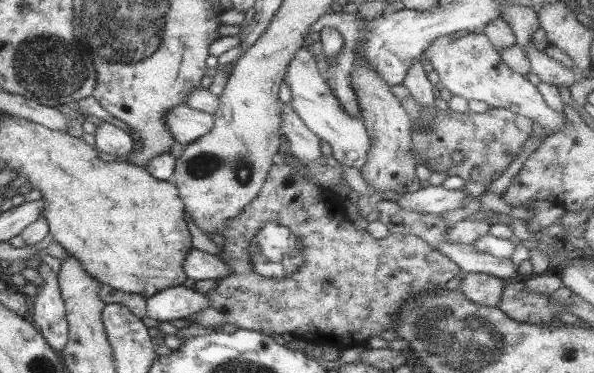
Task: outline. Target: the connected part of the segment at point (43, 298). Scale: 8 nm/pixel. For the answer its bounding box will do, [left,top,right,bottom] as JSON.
[30,251,69,354]

